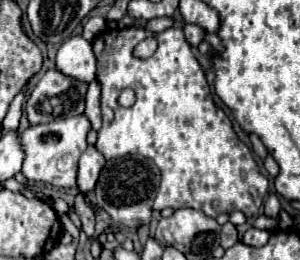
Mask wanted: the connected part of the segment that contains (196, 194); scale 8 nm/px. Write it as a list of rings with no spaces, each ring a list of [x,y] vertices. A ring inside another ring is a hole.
[[[138,27],[108,29],[92,41],[92,51],[96,57],[96,79],[102,89],[102,129],[98,131],[96,149],[106,159],[138,153],[142,157],[152,159],[160,167],[162,181],[160,181],[160,193],[154,199],[154,209],[162,211],[166,207],[172,209],[190,207],[202,211],[208,217],[216,217],[222,211],[232,213],[234,209],[240,209],[248,219],[256,217],[258,209],[264,203],[264,197],[268,195],[268,179],[260,173],[252,157],[252,151],[238,139],[228,115],[212,101],[204,69],[194,57],[192,47],[184,39],[182,29],[172,27],[162,33],[150,33],[148,29],[138,29]],[[152,35],[158,41],[156,53],[146,61],[134,59],[132,49],[136,47],[136,43]],[[126,87],[134,89],[136,93],[136,103],[130,109],[118,105],[118,95]],[[106,107],[114,111],[110,127],[106,127]]]

